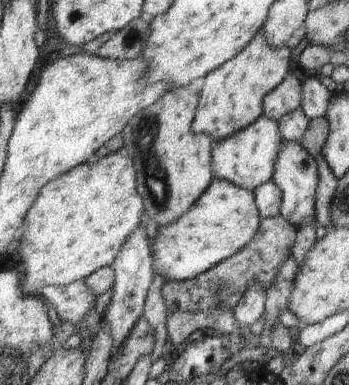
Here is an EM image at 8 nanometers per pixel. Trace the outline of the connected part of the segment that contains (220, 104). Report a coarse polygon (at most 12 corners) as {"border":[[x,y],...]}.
{"border":[[263,28],[204,79],[191,125],[214,142],[263,114],[290,49]]}

